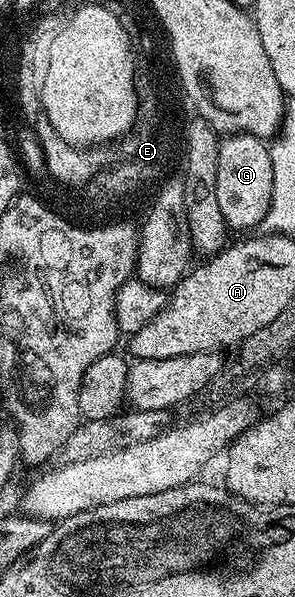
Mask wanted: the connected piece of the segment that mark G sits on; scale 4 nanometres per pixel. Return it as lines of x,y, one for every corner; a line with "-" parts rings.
236,133
222,141
224,148
216,163
216,199
226,220
227,230
261,226
272,203
272,155
270,145
251,133

